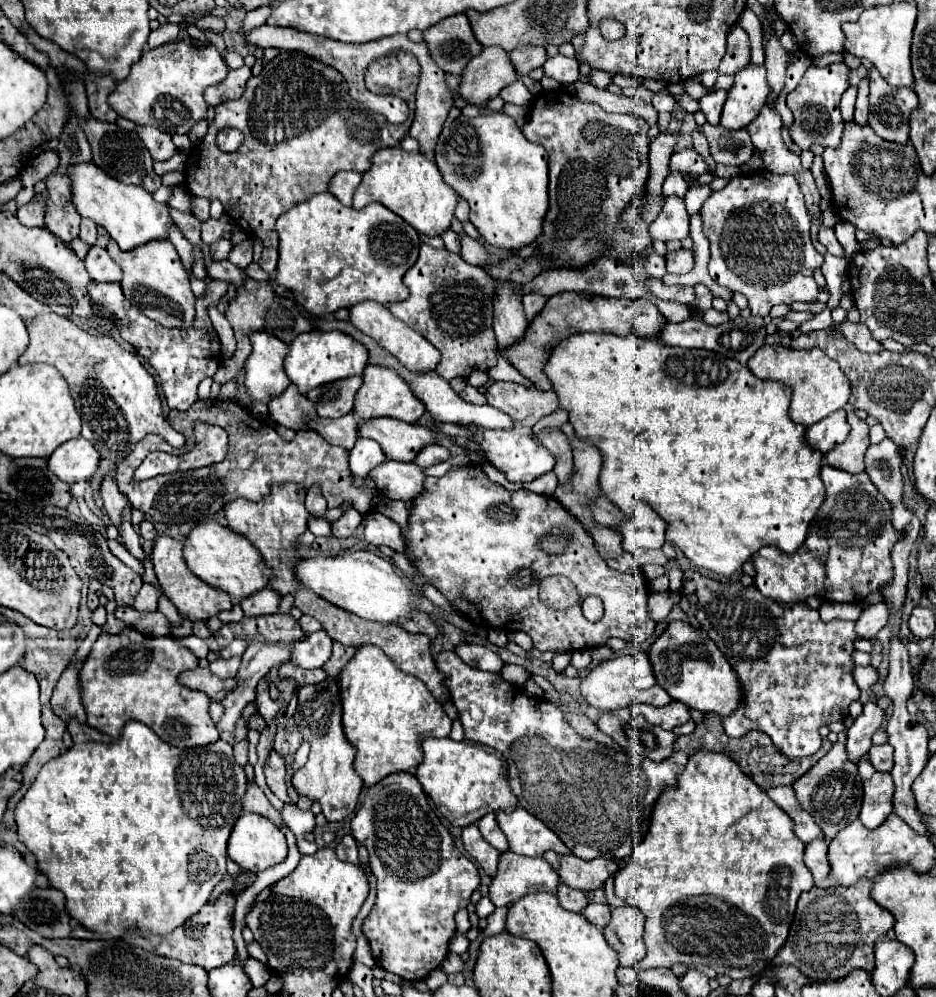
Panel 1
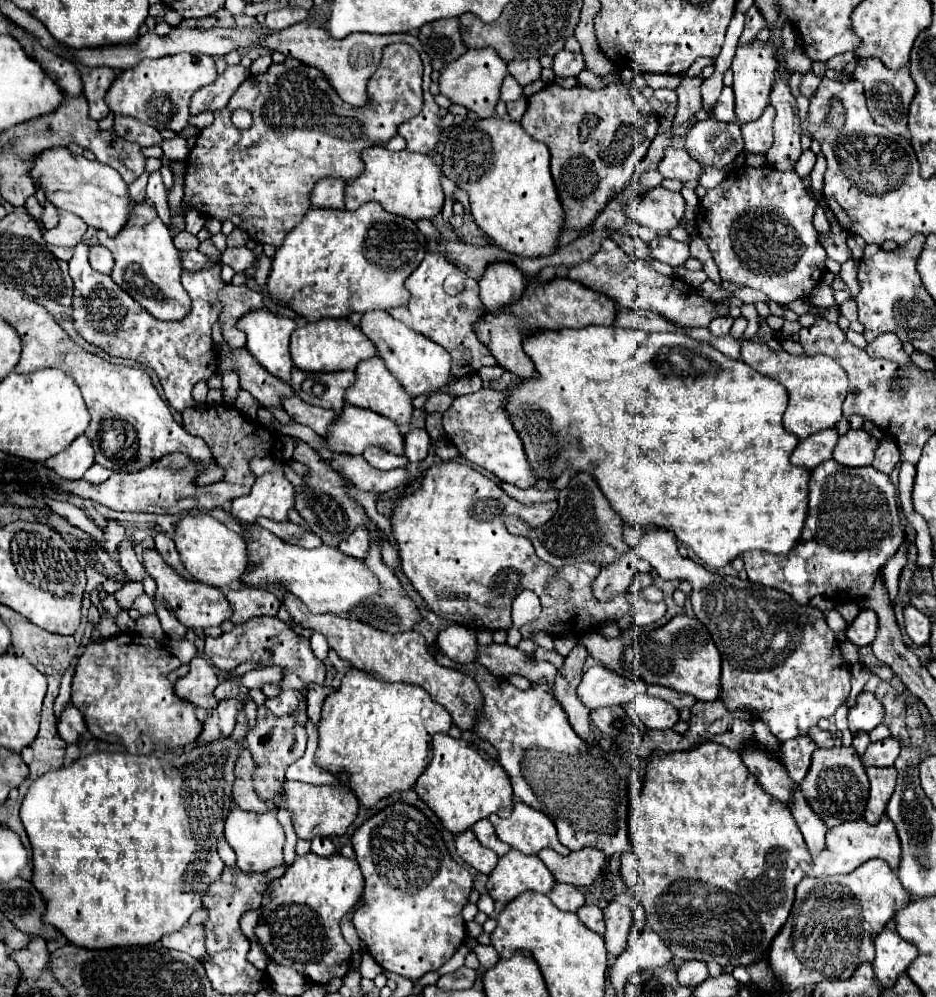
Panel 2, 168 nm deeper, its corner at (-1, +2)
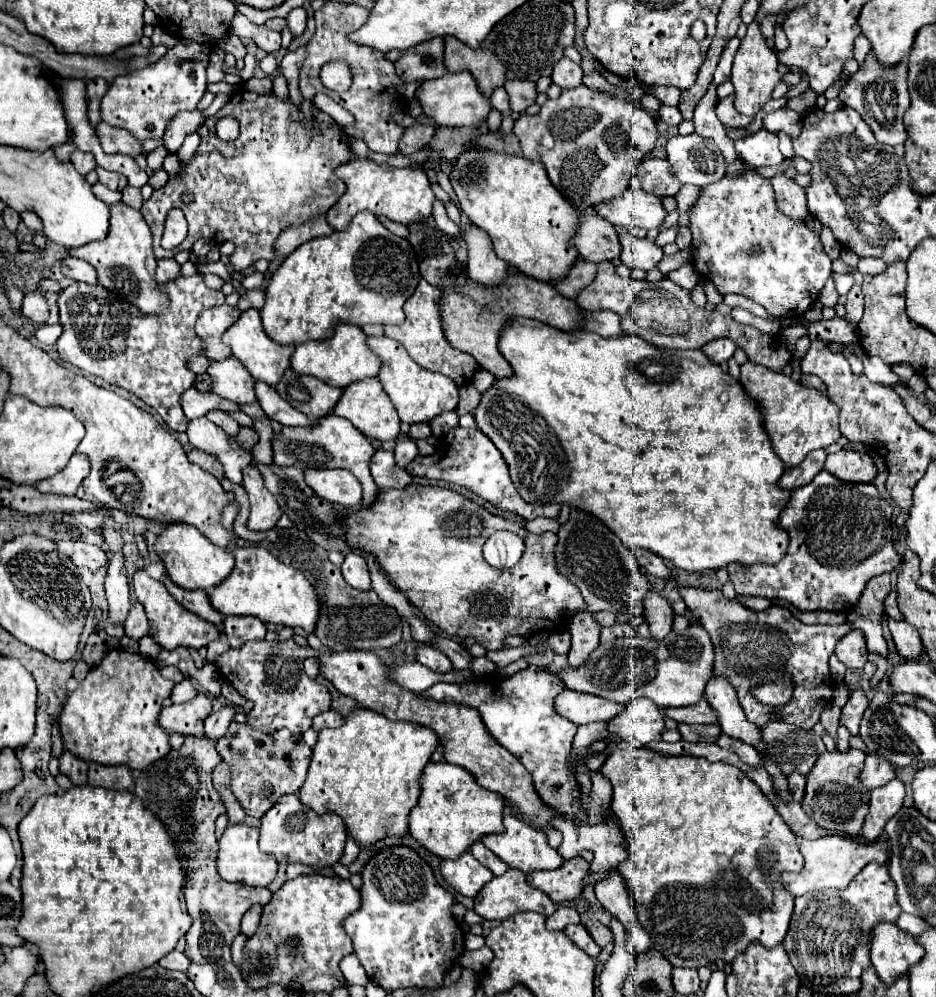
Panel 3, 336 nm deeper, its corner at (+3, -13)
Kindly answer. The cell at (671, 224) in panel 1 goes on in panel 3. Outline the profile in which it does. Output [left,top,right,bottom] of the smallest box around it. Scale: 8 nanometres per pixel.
[595,180,667,228]

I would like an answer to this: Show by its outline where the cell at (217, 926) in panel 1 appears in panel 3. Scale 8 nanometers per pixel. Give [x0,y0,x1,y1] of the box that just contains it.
[159,952,189,972]

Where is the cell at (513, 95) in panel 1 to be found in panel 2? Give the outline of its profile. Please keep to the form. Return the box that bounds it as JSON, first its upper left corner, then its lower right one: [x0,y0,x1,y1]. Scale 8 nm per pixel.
[501,75,525,103]

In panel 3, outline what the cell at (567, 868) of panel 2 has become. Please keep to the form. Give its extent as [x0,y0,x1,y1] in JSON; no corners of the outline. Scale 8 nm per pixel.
[527,858,589,902]

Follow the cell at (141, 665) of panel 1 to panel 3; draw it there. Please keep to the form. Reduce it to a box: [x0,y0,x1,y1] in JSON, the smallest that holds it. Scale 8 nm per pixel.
[57,650,175,770]

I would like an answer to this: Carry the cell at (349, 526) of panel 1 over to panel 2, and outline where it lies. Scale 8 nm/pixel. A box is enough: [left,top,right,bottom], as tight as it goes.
[339,527,369,559]

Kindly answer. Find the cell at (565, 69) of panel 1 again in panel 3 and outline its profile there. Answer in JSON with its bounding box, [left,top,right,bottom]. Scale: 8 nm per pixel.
[553,58,583,88]

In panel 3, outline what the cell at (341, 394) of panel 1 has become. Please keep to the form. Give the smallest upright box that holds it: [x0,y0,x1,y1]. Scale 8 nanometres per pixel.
[275,368,343,420]

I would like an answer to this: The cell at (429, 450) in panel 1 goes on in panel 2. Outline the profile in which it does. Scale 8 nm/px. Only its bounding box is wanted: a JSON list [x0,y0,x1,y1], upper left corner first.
[405,429,429,463]

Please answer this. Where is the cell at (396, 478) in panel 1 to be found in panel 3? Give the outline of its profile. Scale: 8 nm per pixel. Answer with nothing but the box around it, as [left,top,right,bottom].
[305,468,361,508]

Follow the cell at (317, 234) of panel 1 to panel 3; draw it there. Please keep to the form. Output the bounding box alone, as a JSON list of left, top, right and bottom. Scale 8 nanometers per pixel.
[261,212,419,344]

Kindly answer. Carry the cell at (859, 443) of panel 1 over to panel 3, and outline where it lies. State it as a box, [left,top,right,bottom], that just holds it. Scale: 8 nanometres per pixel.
[825,450,877,482]

